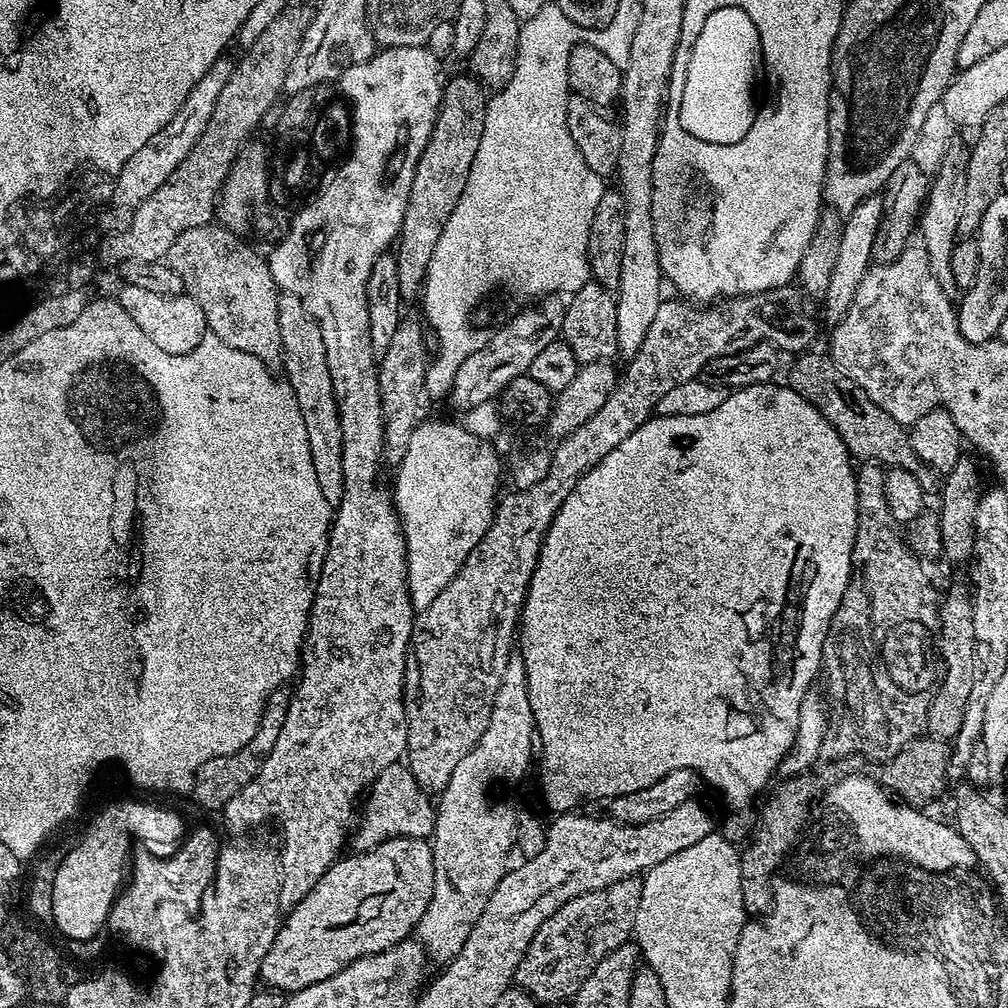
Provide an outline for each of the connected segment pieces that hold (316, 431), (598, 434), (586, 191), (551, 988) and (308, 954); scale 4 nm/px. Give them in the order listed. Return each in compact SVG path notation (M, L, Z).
M291 294L280 296L278 302L278 330L282 334L283 375L288 385L292 387L294 398L298 402L298 410L302 410L302 422L306 422L306 438L310 442L310 462L314 462L314 475L318 477L318 487L322 490L322 498L330 505L339 505L344 497L344 475L342 474L342 426L340 411L336 405L334 382L330 382L330 366L326 366L326 342L322 342L322 330L318 322L308 311L298 297Z
M786 286L783 288L771 288L768 292L756 292L753 296L737 296L735 298L729 299L727 302L721 303L719 306L697 306L695 303L689 302L687 299L684 298L675 298L676 300L668 300L668 298L661 299L660 305L658 306L658 314L654 314L654 322L650 322L650 330L646 330L646 338L642 338L642 346L627 361L628 369L626 369L625 372L623 369L622 375L616 381L615 390L612 391L612 393L608 395L608 397L606 398L606 402L603 404L602 410L598 410L598 414L594 414L594 418L590 418L586 422L582 422L582 426L578 426L578 430L574 430L572 433L570 433L569 436L563 437L563 439L561 439L559 443L557 443L560 445L557 446L556 452L553 451L551 453L552 464L549 466L549 473L543 476L543 478L540 479L540 481L538 481L537 484L532 484L529 488L525 488L523 490L515 490L516 492L510 493L509 496L505 498L505 500L503 497L503 499L501 499L499 503L496 504L494 508L494 515L492 518L492 525L490 525L489 528L486 530L486 534L478 542L478 546L474 546L474 550L470 550L470 554L466 558L466 562L463 564L462 567L460 567L459 574L457 574L457 576L455 576L449 582L449 584L446 586L446 590L442 590L442 594L438 594L438 598L434 598L434 602L430 602L430 606L421 608L419 609L419 611L415 613L414 619L412 621L412 636L410 637L410 639L408 639L408 657L406 658L406 666L404 667L404 719L408 722L408 746L406 749L406 766L407 768L409 768L410 771L412 771L412 773L414 774L414 778L416 779L416 781L418 781L419 784L421 784L425 792L429 794L439 794L443 792L445 786L450 782L450 778L454 774L454 769L458 767L458 762L462 762L462 758L466 758L466 754L470 754L470 750L474 750L474 746L476 745L476 743L478 743L478 741L480 741L480 739L482 738L482 734L486 734L486 726L490 722L490 714L494 710L494 698L498 694L498 686L500 685L500 675L502 674L502 670L504 669L504 665L500 661L500 644L504 648L510 647L511 644L513 647L514 629L517 627L518 624L518 616L514 610L519 610L524 607L524 597L526 595L526 589L528 583L530 582L530 578L532 577L532 575L534 574L534 570L536 569L536 562L540 558L540 547L542 546L542 542L546 538L546 534L548 533L548 527L550 526L550 522L554 518L554 514L562 506L562 502L566 502L566 498L570 498L570 490L574 490L574 486L578 486L578 482L580 481L580 479L582 479L584 475L586 475L586 473L588 473L591 470L591 468L593 468L594 466L598 466L598 462L602 462L602 458L606 458L606 454L610 454L610 450L614 450L614 446L618 446L618 442L626 442L626 438L630 438L630 434L634 434L634 430L638 430L638 426L642 426L645 422L652 419L656 411L656 407L658 406L658 402L660 402L661 399L665 397L665 395L669 393L671 389L674 388L674 386L680 386L684 382L690 382L691 380L697 379L697 377L699 377L701 373L703 373L704 367L706 367L706 365L708 365L714 358L722 358L723 356L735 356L741 352L744 352L747 348L755 348L758 344L774 344L776 345L777 349L779 349L779 351L784 354L787 354L787 352L792 352L791 354L803 354L809 351L809 349L811 349L813 345L815 345L812 343L814 343L816 340L816 318L818 322L818 316L817 313L816 316L814 313L812 313L812 308L810 305L808 305L811 304L809 297L805 296L803 291L798 290L796 291L797 293L795 295L790 294L789 291L791 291L791 289Z
M556 2L542 6L538 14L521 23L516 69L510 82L489 99L482 142L478 142L474 166L470 166L470 178L466 178L466 190L462 190L462 198L458 198L458 206L454 206L454 214L450 214L446 230L442 230L442 238L438 238L438 246L434 246L434 258L430 258L424 279L423 319L431 331L432 328L436 331L436 340L440 343L440 353L437 356L435 353L424 379L424 390L429 397L447 397L451 393L458 366L462 366L478 347L476 332L472 329L472 311L495 288L505 284L520 296L539 297L541 294L571 294L582 290L582 286L592 280L588 265L590 222L594 210L598 210L598 202L602 202L606 180L586 166L586 158L582 158L578 146L574 146L566 122L570 95L568 59L570 50L585 36L585 29L570 22Z
M626 876L605 888L590 890L578 898L570 898L566 906L554 910L554 914L550 914L550 918L542 922L542 926L538 926L538 934L534 934L530 946L524 951L524 959L518 962L515 983L541 1005L553 1006L575 996L582 982L590 978L592 968L598 966L602 958L609 956L614 949L629 943L636 927L638 902L642 898L643 885L643 879L640 876Z
M396 836L393 840L382 842L369 852L356 852L345 855L331 864L318 878L314 890L302 898L283 917L274 942L260 967L260 980L269 989L291 994L314 982L322 982L338 974L358 958L368 956L371 952L381 952L413 935L430 898L434 894L434 854L427 839L419 840L413 836Z

